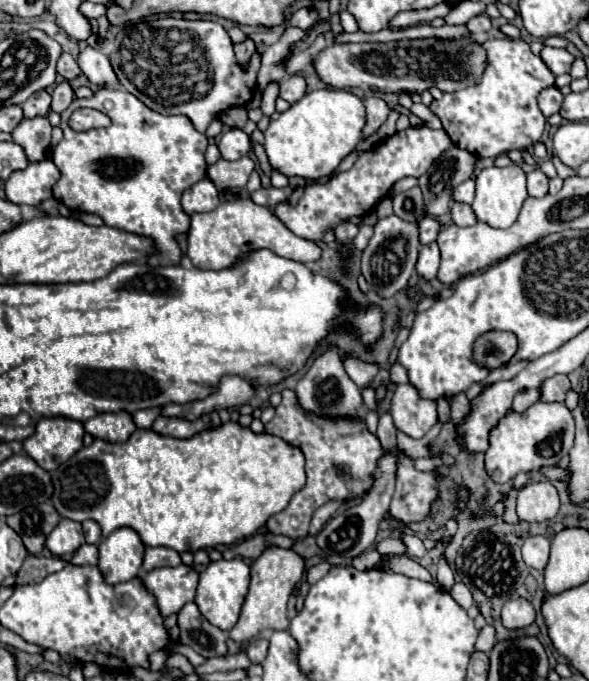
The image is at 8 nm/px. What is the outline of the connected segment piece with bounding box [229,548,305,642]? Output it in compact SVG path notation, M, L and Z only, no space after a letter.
M267 548L251 566L251 586L245 598L241 618L231 628L229 638L235 642L251 642L259 636L265 636L273 630L287 630L287 600L295 588L295 584L305 574L305 558L299 556L293 548Z

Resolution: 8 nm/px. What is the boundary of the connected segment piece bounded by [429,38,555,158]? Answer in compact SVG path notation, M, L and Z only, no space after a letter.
M487 40L483 46L489 52L489 68L481 84L443 94L439 100L433 100L429 108L441 118L455 146L479 158L497 158L509 150L529 148L539 142L547 119L537 106L537 96L543 88L553 86L555 76L523 40Z

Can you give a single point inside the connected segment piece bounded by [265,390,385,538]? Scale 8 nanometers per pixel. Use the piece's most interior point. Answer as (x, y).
(342, 455)

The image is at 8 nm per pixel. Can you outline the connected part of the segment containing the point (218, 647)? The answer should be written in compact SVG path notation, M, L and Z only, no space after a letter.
M183 606L179 610L179 640L191 646L203 658L221 658L227 656L227 634L217 626L209 624L199 612L197 606Z

